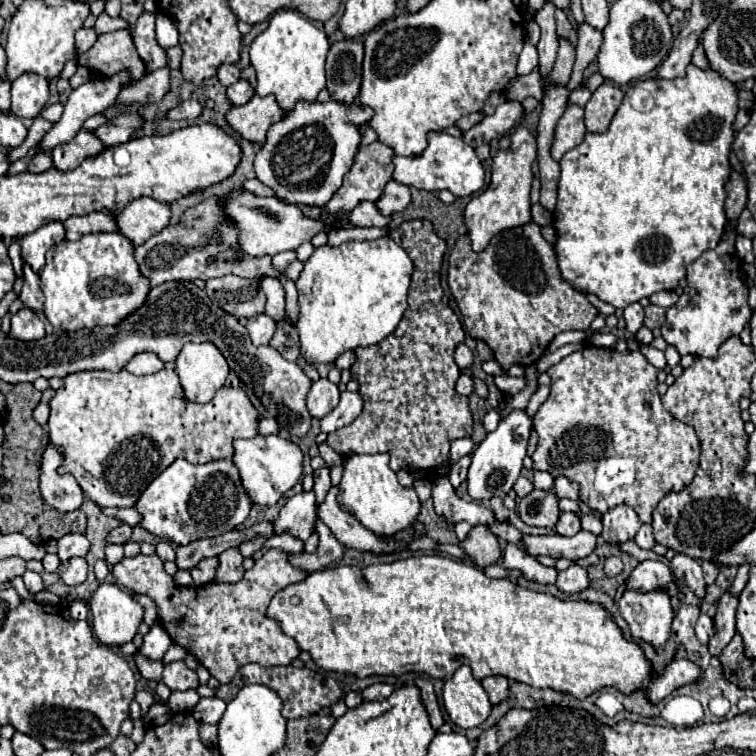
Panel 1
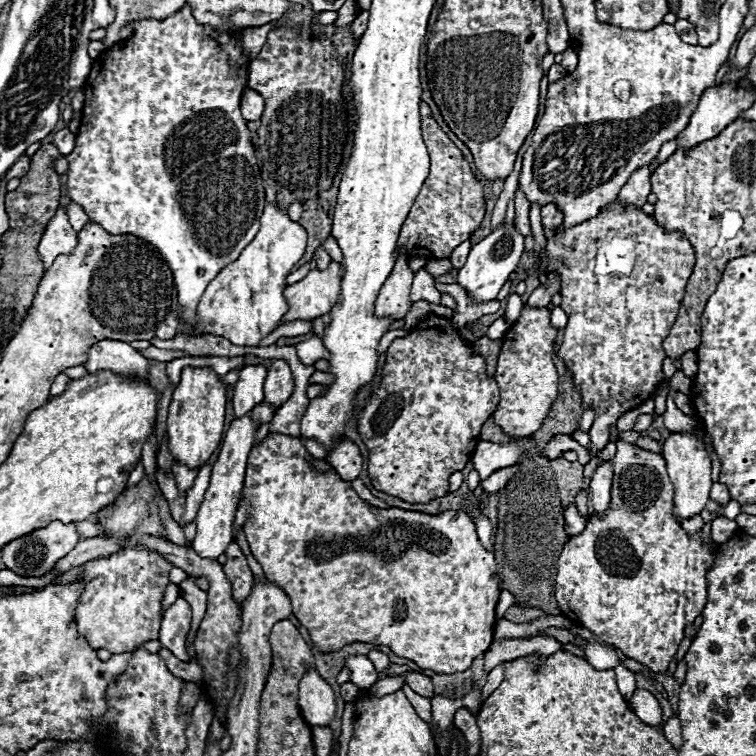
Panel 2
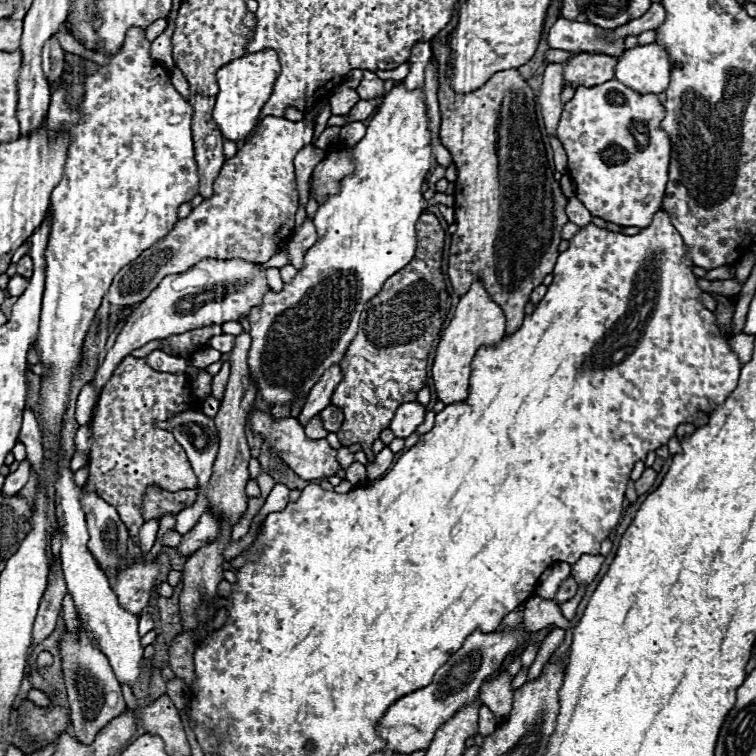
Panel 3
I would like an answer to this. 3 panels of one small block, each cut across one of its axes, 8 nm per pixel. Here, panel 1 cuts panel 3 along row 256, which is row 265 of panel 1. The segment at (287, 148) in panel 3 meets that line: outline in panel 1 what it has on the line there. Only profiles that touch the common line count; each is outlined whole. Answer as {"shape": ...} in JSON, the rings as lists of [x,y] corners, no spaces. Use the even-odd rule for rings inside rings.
{"shape":[[[214,196],[214,198],[208,198],[208,200],[188,208],[176,226],[168,226],[160,234],[154,234],[144,244],[134,246],[134,258],[138,262],[140,274],[150,280],[150,286],[158,286],[168,280],[196,280],[196,278],[208,280],[208,278],[216,278],[216,276],[224,276],[224,274],[236,274],[242,278],[262,278],[262,276],[278,278],[280,276],[280,272],[276,272],[272,268],[270,256],[242,260],[238,264],[210,264],[208,262],[208,258],[222,252],[222,248],[226,248],[226,244],[234,244],[234,228],[230,228],[230,224],[226,224],[226,220],[222,220],[222,216],[218,216],[218,200],[222,200],[222,198]],[[182,224],[190,224],[190,228],[186,228],[186,232],[182,232]]]}

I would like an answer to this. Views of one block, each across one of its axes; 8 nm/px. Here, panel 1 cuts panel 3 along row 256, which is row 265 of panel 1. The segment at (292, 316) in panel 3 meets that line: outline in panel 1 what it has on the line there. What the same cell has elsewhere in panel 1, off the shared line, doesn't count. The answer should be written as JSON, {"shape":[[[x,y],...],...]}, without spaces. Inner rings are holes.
{"shape":[[[388,236],[372,240],[372,242],[344,242],[340,246],[320,246],[314,254],[304,262],[304,270],[296,280],[298,288],[298,320],[294,324],[300,336],[300,358],[310,364],[334,362],[348,350],[356,350],[360,346],[374,346],[382,342],[394,328],[406,310],[406,296],[410,288],[414,264],[408,254]]]}

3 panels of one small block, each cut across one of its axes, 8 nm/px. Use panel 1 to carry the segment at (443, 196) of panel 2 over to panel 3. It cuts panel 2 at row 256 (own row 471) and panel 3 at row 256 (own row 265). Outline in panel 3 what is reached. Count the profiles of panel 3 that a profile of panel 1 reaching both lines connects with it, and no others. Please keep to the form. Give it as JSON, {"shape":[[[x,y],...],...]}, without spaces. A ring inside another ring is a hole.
{"shape":[[[422,212],[418,222],[416,222],[416,236],[418,236],[418,246],[412,262],[398,270],[378,296],[366,302],[366,308],[360,316],[360,328],[356,338],[350,342],[346,356],[342,358],[340,366],[344,368],[344,378],[338,384],[338,388],[332,394],[332,404],[340,406],[344,412],[344,422],[340,430],[336,432],[338,440],[342,446],[348,444],[362,444],[364,452],[370,456],[370,446],[372,442],[380,436],[384,428],[390,426],[390,420],[394,418],[394,412],[400,404],[404,402],[414,402],[418,390],[426,386],[426,358],[430,352],[432,342],[440,334],[440,326],[450,310],[450,294],[446,290],[444,274],[442,274],[442,248],[444,248],[444,230],[438,222],[438,218],[430,212]]]}

